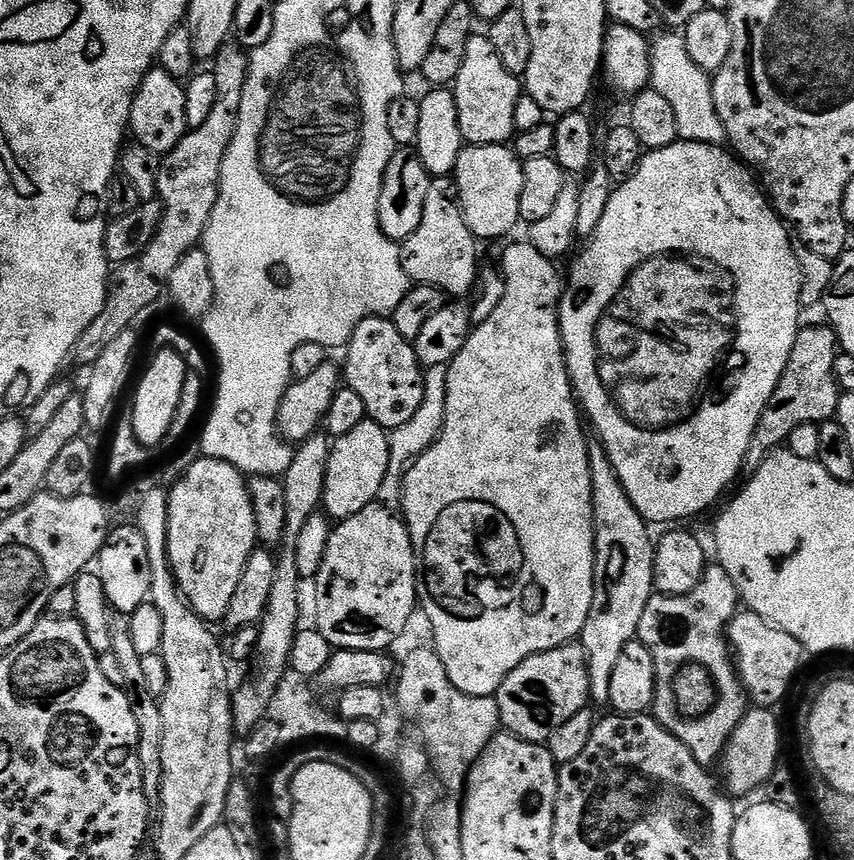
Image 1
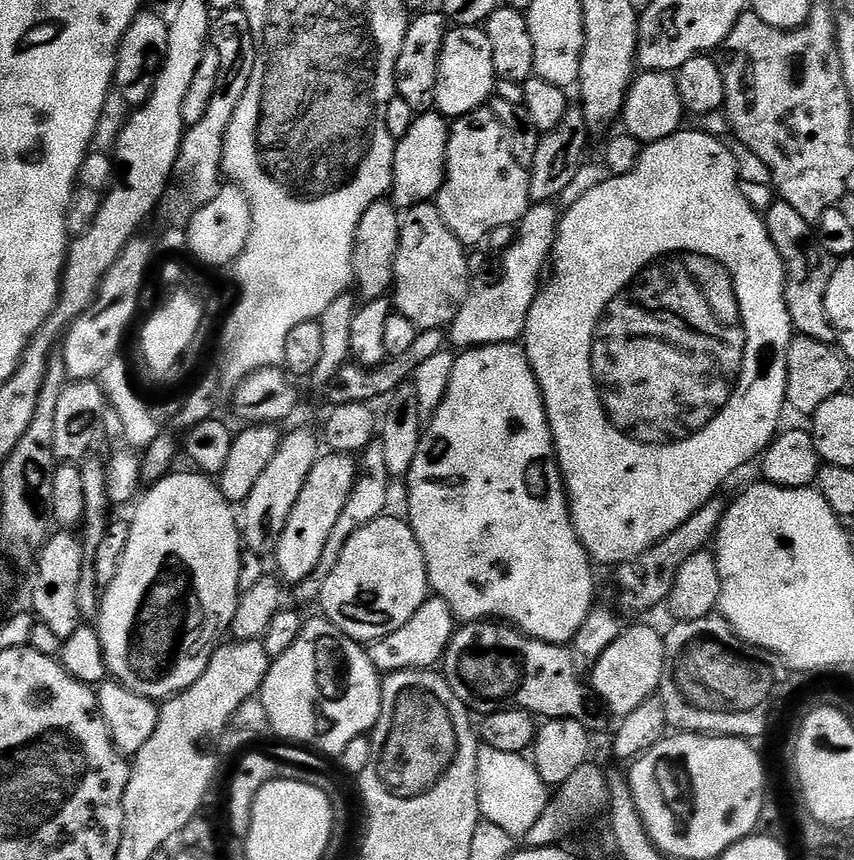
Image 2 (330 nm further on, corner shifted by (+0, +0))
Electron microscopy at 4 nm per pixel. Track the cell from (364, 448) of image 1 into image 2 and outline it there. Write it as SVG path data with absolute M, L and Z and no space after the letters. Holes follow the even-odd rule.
M333 452L321 455L314 470L310 470L310 478L306 478L306 486L302 486L302 494L298 494L298 502L294 502L290 518L286 518L286 530L282 530L282 538L274 553L275 571L285 585L300 584L312 573L314 566L318 566L322 549L330 538L330 530L334 530L346 507L346 498L350 498L350 490L354 490L357 467L353 457Z

